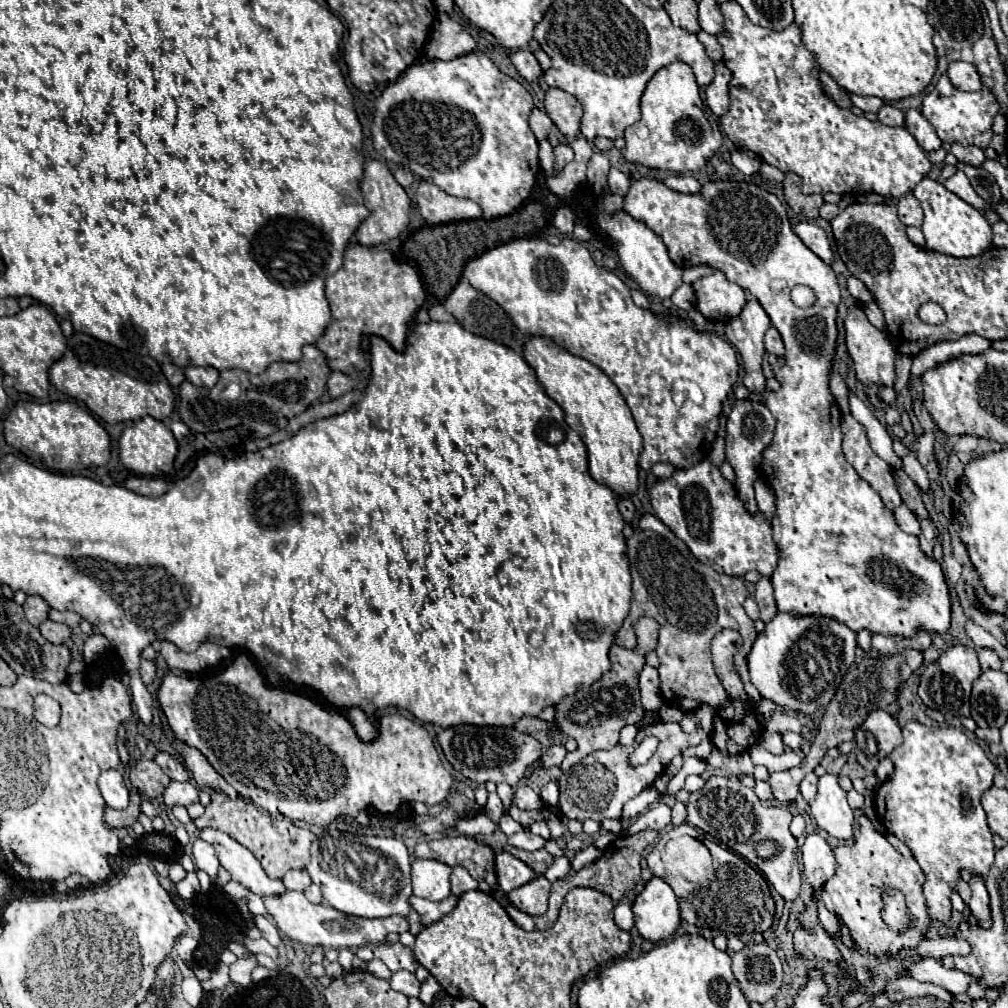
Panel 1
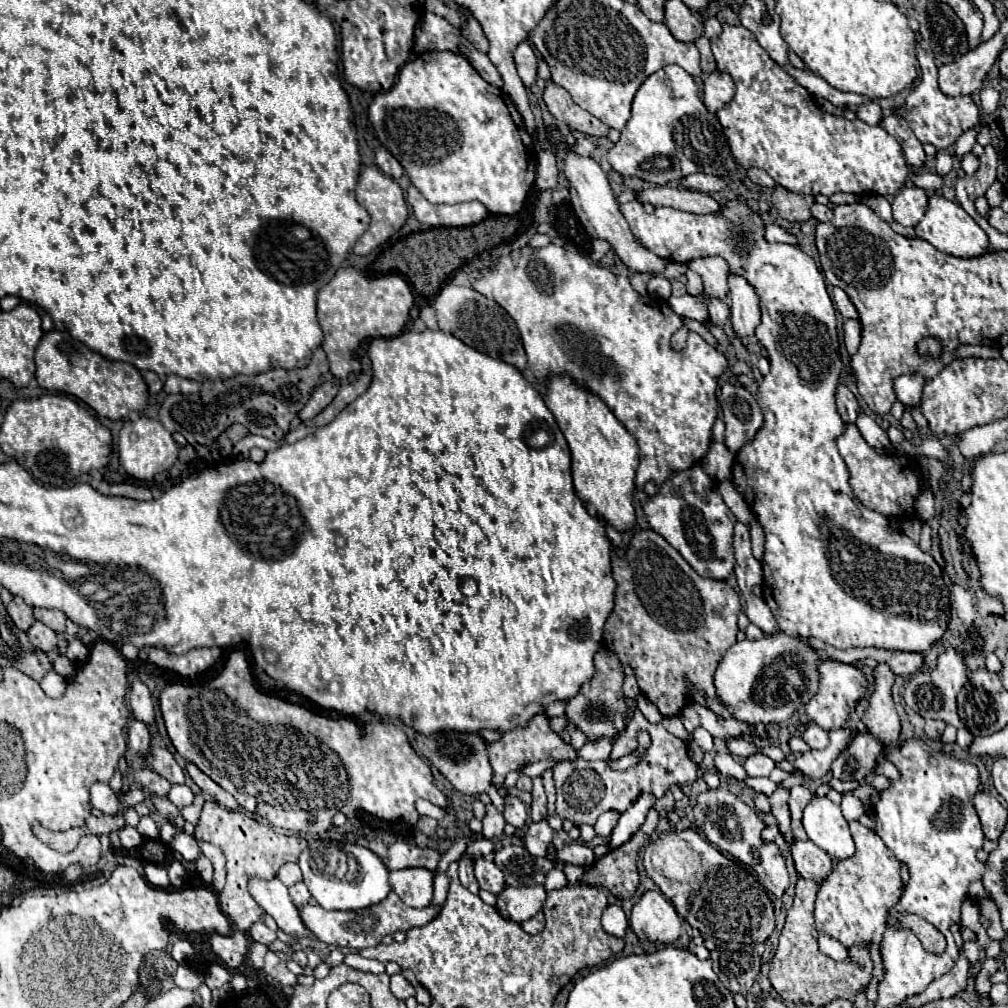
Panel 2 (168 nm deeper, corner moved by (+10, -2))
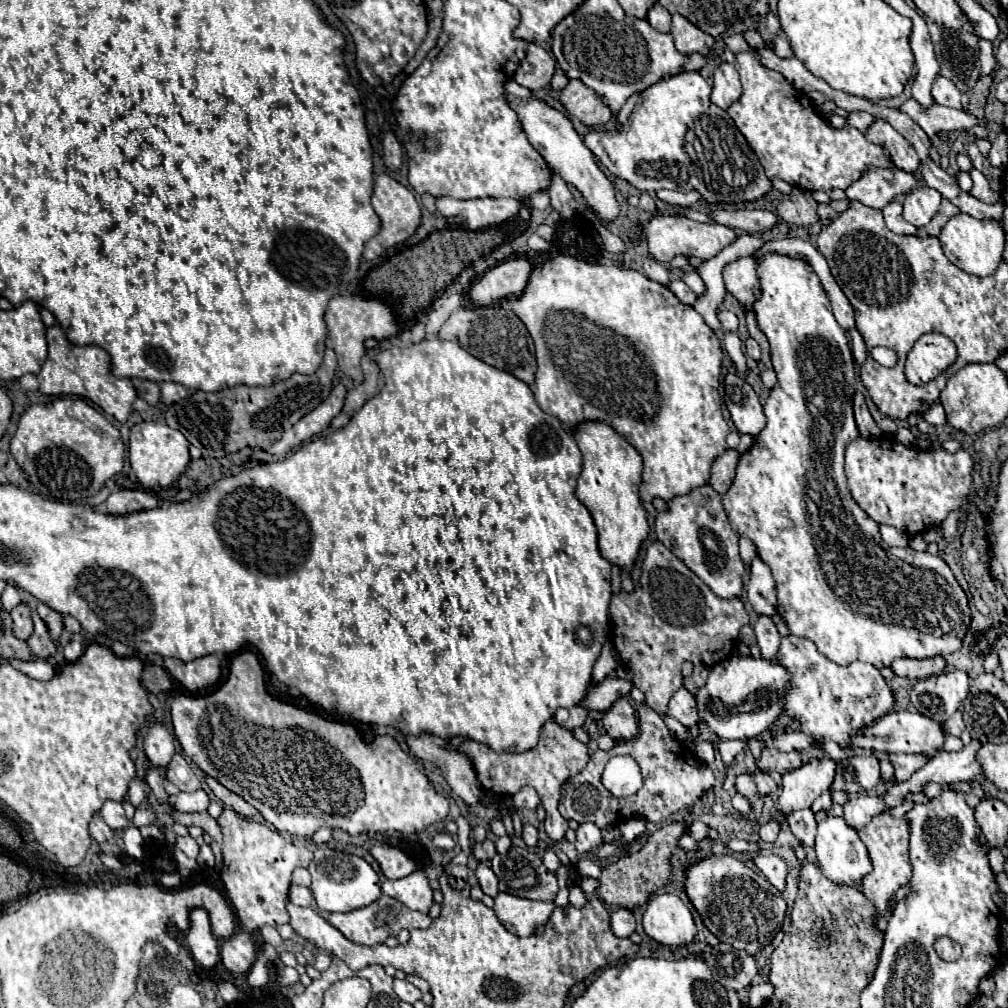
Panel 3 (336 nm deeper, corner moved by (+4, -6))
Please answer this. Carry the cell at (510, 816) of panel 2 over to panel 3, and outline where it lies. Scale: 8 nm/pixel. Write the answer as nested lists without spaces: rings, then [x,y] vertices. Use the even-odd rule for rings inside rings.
[[[524,823],[524,827],[522,827],[522,839],[524,839],[524,843],[528,847],[536,847],[536,843],[538,843],[538,831],[536,831],[536,827],[532,823]]]

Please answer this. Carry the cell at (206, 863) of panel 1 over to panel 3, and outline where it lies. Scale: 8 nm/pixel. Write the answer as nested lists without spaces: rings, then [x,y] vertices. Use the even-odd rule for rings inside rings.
[[[186,835],[186,837],[178,837],[176,839],[176,845],[178,845],[178,849],[180,851],[184,851],[188,857],[198,857],[198,851],[200,851],[200,847],[198,847],[198,843],[190,837],[190,835]]]

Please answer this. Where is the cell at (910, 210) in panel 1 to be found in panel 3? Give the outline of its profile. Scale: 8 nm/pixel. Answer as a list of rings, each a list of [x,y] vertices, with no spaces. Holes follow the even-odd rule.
[[[920,185],[904,197],[904,219],[914,227],[924,227],[938,213],[942,195],[928,185]]]

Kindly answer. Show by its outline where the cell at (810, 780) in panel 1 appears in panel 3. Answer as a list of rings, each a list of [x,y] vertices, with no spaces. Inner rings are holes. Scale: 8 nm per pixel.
[[[798,809],[796,813],[788,815],[788,825],[792,829],[792,833],[796,835],[796,839],[806,845],[806,847],[814,847],[814,837],[816,837],[816,819],[812,809]]]

